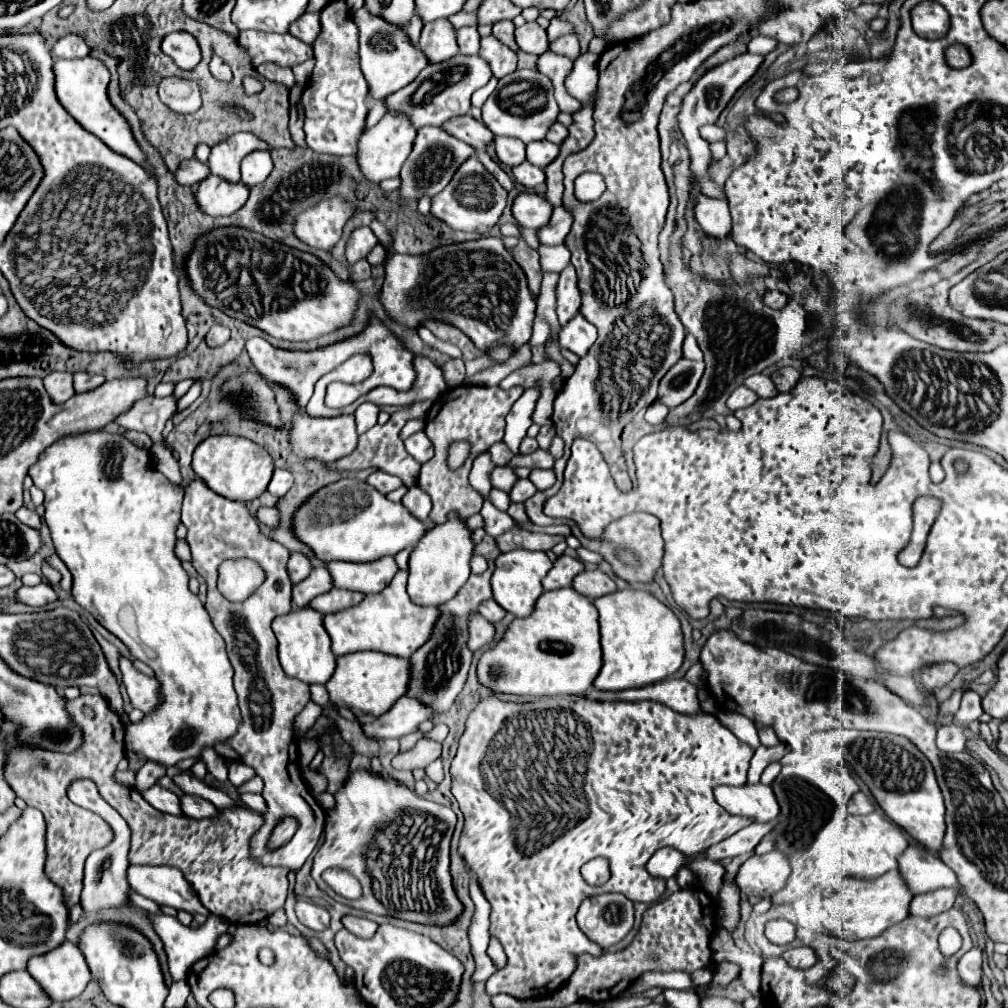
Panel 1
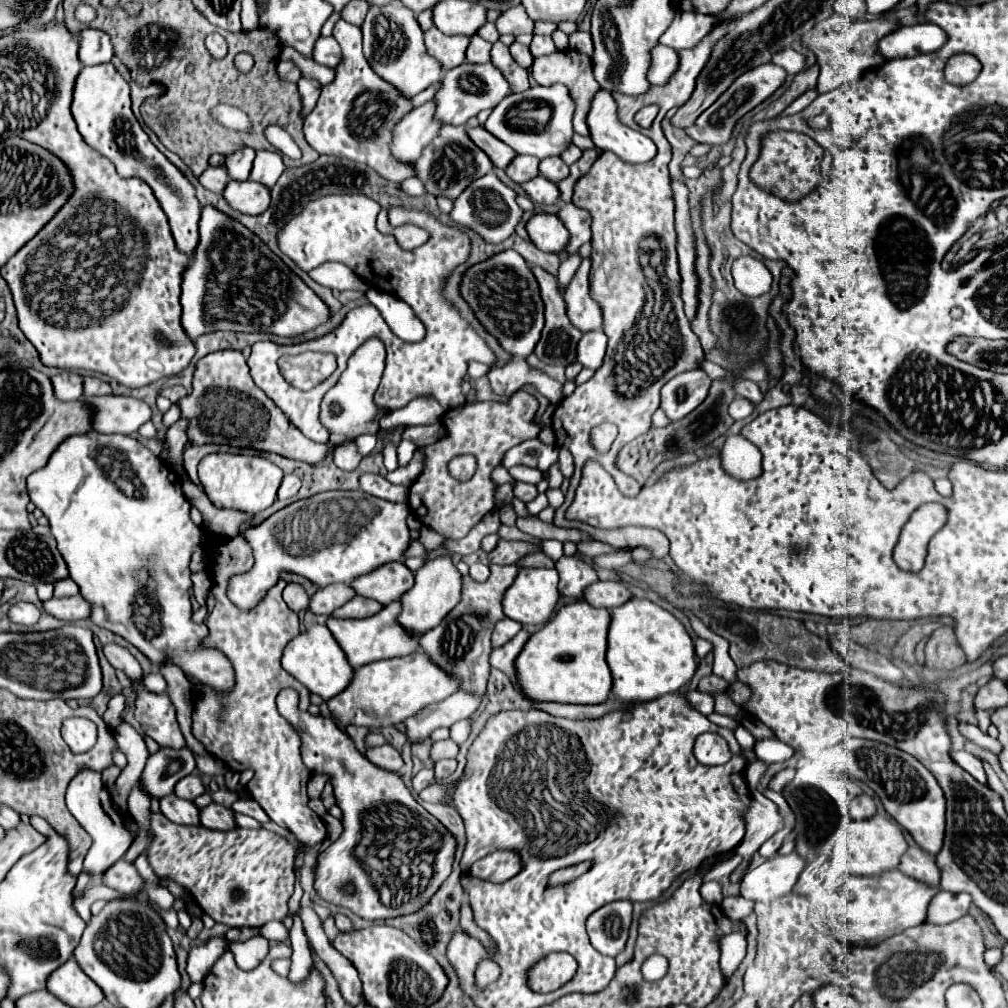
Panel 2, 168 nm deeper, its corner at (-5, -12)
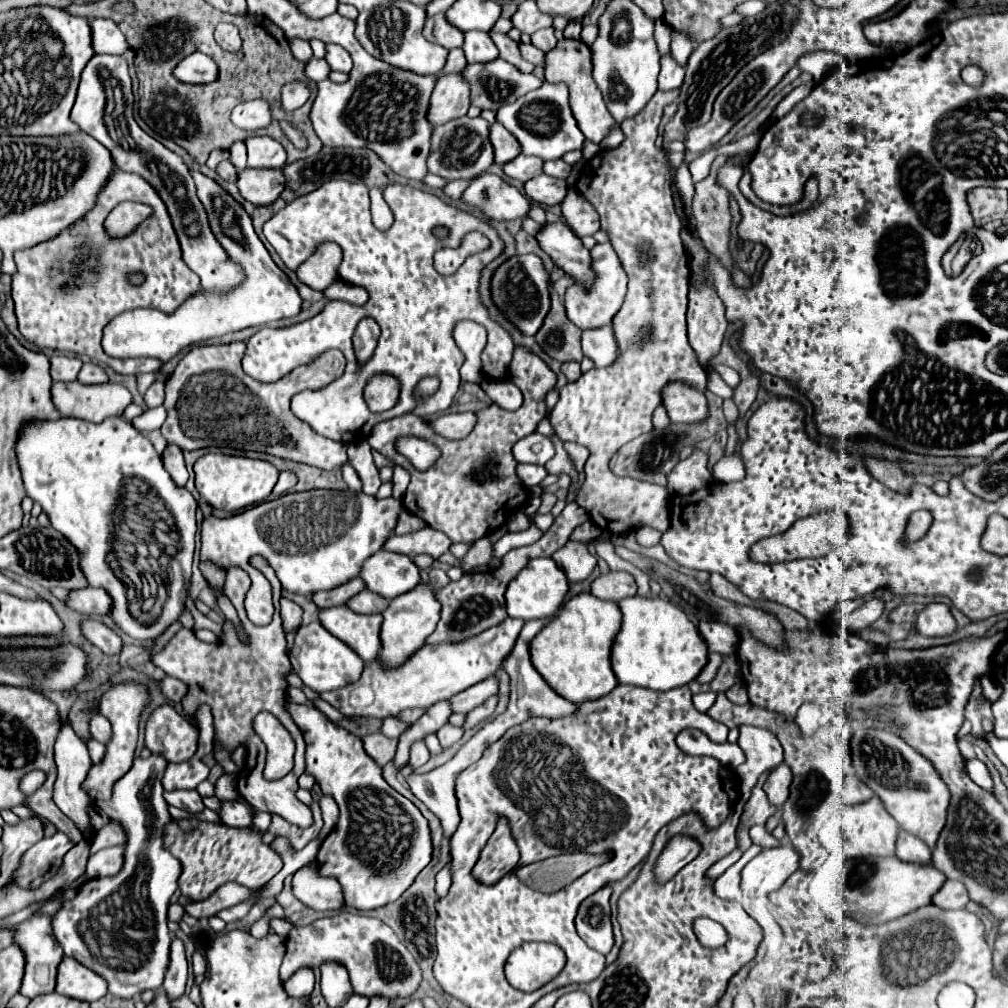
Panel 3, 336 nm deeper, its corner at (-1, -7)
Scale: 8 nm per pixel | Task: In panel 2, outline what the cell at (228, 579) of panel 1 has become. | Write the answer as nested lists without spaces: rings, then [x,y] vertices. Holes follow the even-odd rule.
[[[363,490],[321,492],[311,498],[297,500],[293,504],[285,506],[283,510],[275,512],[273,516],[269,516],[261,526],[255,526],[255,528],[249,528],[247,532],[243,532],[243,536],[247,538],[247,542],[253,548],[255,566],[245,574],[229,578],[229,600],[239,610],[253,610],[253,606],[257,606],[257,602],[261,602],[261,598],[265,598],[269,588],[273,588],[277,584],[279,574],[283,570],[301,574],[301,576],[309,578],[313,584],[317,584],[319,588],[323,588],[323,586],[329,586],[335,582],[349,584],[353,578],[369,574],[377,566],[387,564],[387,562],[403,562],[405,550],[411,544],[411,534],[409,534],[409,528],[405,522],[407,514],[409,514],[407,504],[379,500],[371,494],[365,494]]]

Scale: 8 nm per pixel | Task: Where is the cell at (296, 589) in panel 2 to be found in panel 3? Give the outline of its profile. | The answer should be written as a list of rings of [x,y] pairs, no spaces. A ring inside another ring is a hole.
[[[281,599],[281,619],[283,619],[283,629],[285,633],[297,631],[301,627],[301,607],[295,605],[293,601]]]

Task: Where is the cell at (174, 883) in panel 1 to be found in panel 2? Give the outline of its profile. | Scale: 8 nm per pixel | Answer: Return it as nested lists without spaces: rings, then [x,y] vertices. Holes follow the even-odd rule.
[[[119,860],[103,874],[103,884],[131,898],[143,892],[143,878],[139,876],[137,868],[125,860]]]

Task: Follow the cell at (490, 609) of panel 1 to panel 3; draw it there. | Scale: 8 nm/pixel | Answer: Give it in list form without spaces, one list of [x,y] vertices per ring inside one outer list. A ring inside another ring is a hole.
[[[507,617],[497,627],[491,627],[477,637],[469,637],[461,643],[439,643],[439,645],[423,645],[415,655],[411,655],[405,665],[399,669],[383,669],[379,661],[371,661],[365,665],[365,671],[357,683],[349,684],[337,691],[321,693],[319,697],[331,703],[346,717],[391,717],[399,715],[405,709],[427,709],[443,699],[449,699],[479,681],[493,677],[505,657],[511,653],[521,629],[521,619]]]

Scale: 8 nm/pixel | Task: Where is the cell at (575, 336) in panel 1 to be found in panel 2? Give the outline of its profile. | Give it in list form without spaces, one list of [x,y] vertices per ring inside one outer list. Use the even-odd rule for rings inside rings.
[[[593,330],[583,334],[581,342],[577,344],[577,362],[583,364],[585,368],[597,370],[603,362],[605,356],[605,348],[607,348],[607,336],[603,330]]]

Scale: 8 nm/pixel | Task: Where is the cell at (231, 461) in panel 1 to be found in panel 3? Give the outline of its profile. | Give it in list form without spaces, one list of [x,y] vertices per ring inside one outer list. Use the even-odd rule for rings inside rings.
[[[203,455],[195,463],[195,487],[199,495],[213,507],[213,509],[225,509],[225,511],[239,511],[249,505],[263,503],[275,483],[277,483],[279,471],[261,459],[247,459],[247,457],[231,457],[231,455]]]

